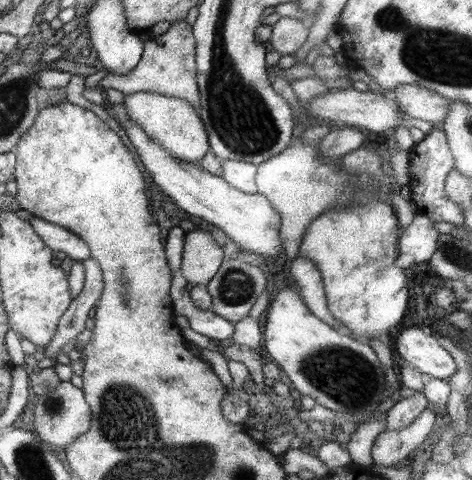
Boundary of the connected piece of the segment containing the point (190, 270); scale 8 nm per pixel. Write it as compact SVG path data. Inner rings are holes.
M199 229L185 232L179 272L189 284L206 285L221 266L221 260L221 240L211 238Z

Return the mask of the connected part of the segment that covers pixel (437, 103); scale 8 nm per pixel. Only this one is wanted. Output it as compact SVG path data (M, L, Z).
M399 84L393 90L394 100L409 118L427 120L434 126L443 122L449 101L416 84Z

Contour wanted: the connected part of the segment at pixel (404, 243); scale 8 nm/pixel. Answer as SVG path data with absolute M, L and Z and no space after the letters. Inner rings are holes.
M414 208L413 218L407 228L400 231L397 249L401 254L411 254L413 262L428 262L437 250L437 229L421 211Z

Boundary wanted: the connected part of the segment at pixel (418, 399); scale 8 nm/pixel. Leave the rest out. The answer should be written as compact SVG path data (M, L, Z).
M421 391L415 392L410 398L399 400L386 412L384 430L397 431L406 428L419 416L419 412L425 410L427 404Z

